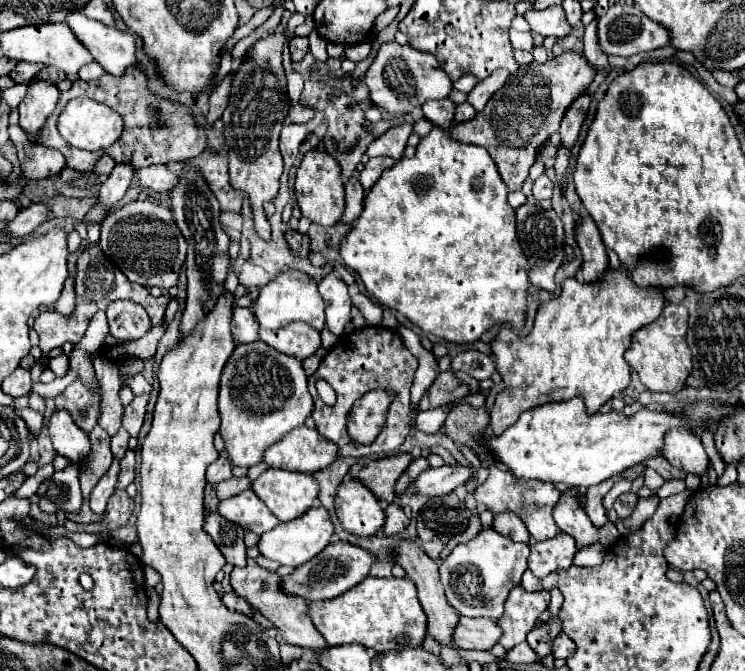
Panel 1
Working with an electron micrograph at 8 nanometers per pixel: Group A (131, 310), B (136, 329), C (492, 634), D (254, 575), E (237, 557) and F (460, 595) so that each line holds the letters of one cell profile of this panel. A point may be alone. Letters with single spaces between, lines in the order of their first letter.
A B
C
D
E
F

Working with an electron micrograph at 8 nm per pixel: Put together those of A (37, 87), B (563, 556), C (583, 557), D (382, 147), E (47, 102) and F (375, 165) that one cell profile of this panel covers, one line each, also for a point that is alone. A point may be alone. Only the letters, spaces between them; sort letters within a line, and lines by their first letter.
A E
B
C
D
F

